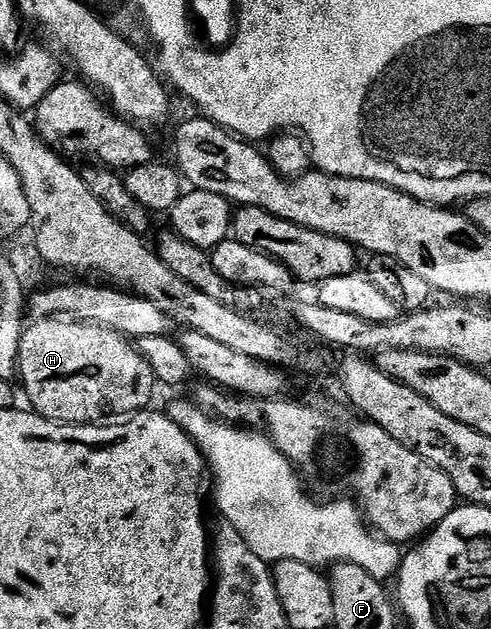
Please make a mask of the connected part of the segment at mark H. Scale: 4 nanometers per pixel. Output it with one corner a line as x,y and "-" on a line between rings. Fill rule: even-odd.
54,318
51,320
37,320
30,323
25,331
21,333
19,342
19,358
17,359
17,371
19,373
20,387
23,389
23,396
29,399
28,407
44,420
53,420
57,424
100,424
112,421
114,418
128,418
142,410
148,409
153,400
153,387
158,387
159,381
147,362
147,358
139,351
136,343
128,336
121,336
120,333
110,328
104,328
98,324
87,324
74,322
68,318

